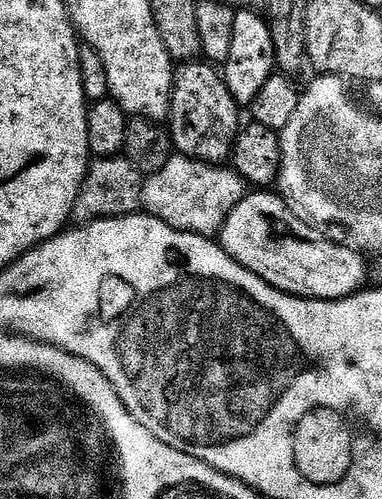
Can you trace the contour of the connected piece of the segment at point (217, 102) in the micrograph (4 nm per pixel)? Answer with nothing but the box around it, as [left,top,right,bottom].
[169,62,241,165]

